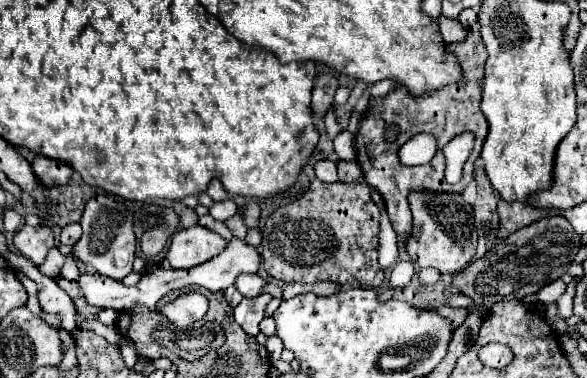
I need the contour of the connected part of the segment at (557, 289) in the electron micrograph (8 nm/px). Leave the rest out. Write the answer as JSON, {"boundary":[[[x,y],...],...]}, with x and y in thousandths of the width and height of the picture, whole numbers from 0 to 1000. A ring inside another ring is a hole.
{"boundary":[[[945,741],[942,751],[922,762],[922,767],[915,772],[915,788],[918,788],[925,804],[945,804],[945,799],[952,794],[952,783],[963,772],[963,762],[966,762],[966,751],[963,751],[959,741]]]}

